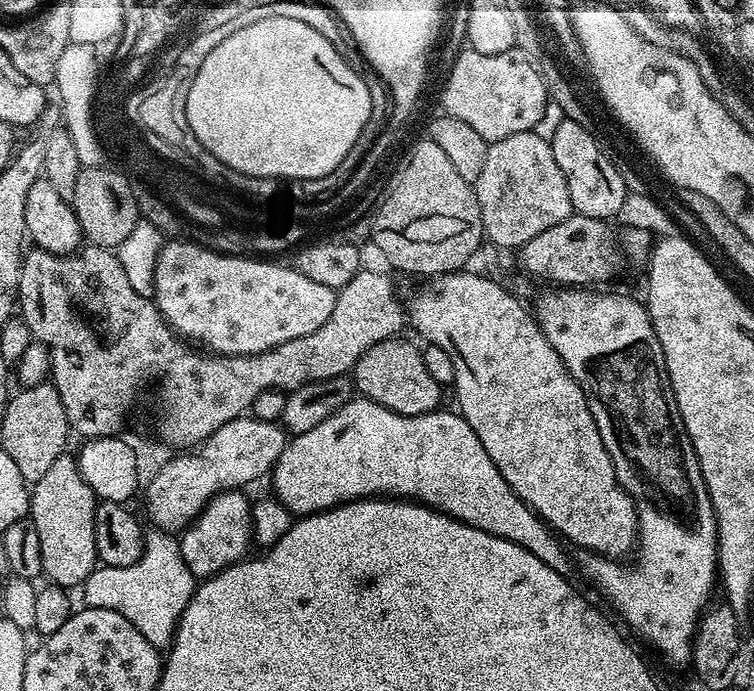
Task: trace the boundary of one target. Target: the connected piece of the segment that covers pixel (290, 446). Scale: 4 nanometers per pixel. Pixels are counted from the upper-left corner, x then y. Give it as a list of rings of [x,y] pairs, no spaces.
[[[363,398],[347,400],[342,407],[334,410],[334,414],[330,414],[330,418],[326,418],[326,422],[320,423],[319,426],[314,426],[314,430],[306,430],[306,434],[292,436],[285,443],[282,454],[275,466],[272,467],[270,473],[270,481],[272,480],[272,488],[274,490],[272,492],[281,504],[284,504],[289,512],[295,514],[297,517],[311,516],[313,512],[325,512],[327,508],[334,508],[338,504],[348,504],[351,500],[363,500],[365,498],[403,498],[406,500],[415,500],[418,504],[426,504],[434,510],[445,512],[447,516],[453,516],[455,520],[460,520],[463,524],[469,524],[478,530],[494,534],[498,538],[506,538],[506,542],[514,542],[518,546],[530,550],[530,554],[534,554],[534,558],[542,558],[542,562],[546,562],[546,566],[550,566],[550,570],[554,570],[563,576],[571,577],[573,575],[572,568],[574,572],[574,560],[568,557],[567,550],[569,551],[569,549],[561,543],[557,533],[553,532],[536,515],[534,509],[528,507],[526,502],[522,502],[522,498],[518,498],[518,494],[514,494],[514,490],[508,485],[506,478],[502,478],[502,474],[494,466],[490,454],[486,454],[486,446],[482,446],[481,440],[478,439],[478,434],[474,434],[474,430],[470,430],[470,422],[466,422],[466,418],[460,415],[459,411],[444,411],[437,410],[435,412],[427,412],[426,414],[418,414],[417,416],[403,416],[402,414],[394,414],[394,410],[386,410],[386,406],[378,406],[378,402],[374,402],[373,400]]]

